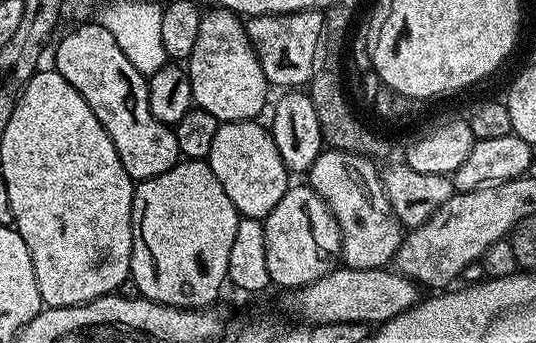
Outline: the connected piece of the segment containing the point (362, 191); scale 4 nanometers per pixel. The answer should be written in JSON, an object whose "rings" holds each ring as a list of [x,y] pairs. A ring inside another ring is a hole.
{"rings":[[[323,149],[316,156],[312,168],[308,172],[308,184],[330,207],[334,220],[342,229],[342,258],[347,267],[352,270],[381,270],[393,263],[404,237],[402,221],[396,216],[392,204],[386,195],[383,175],[378,174],[373,161],[362,158],[358,154],[349,154],[339,150]]]}

